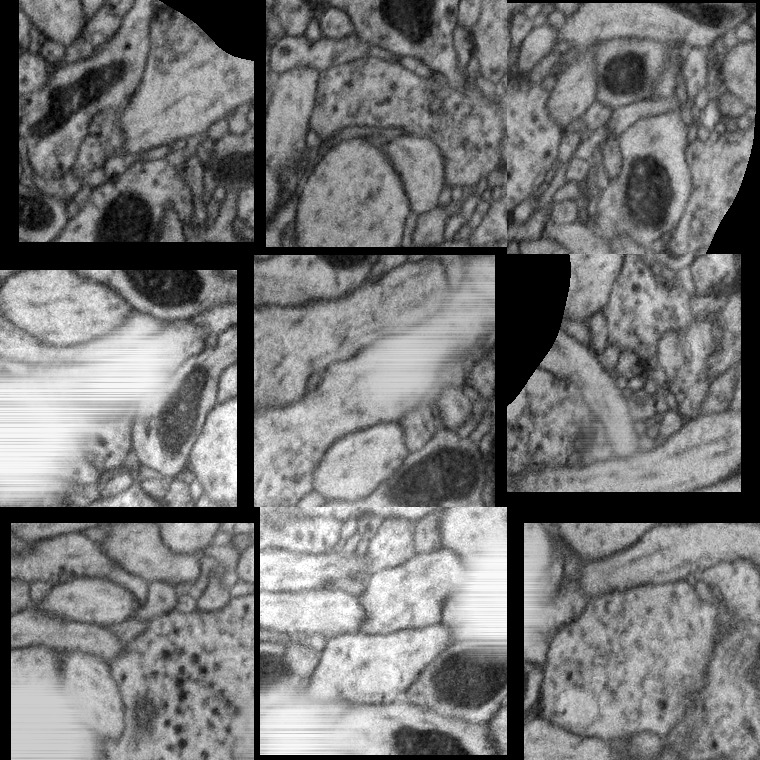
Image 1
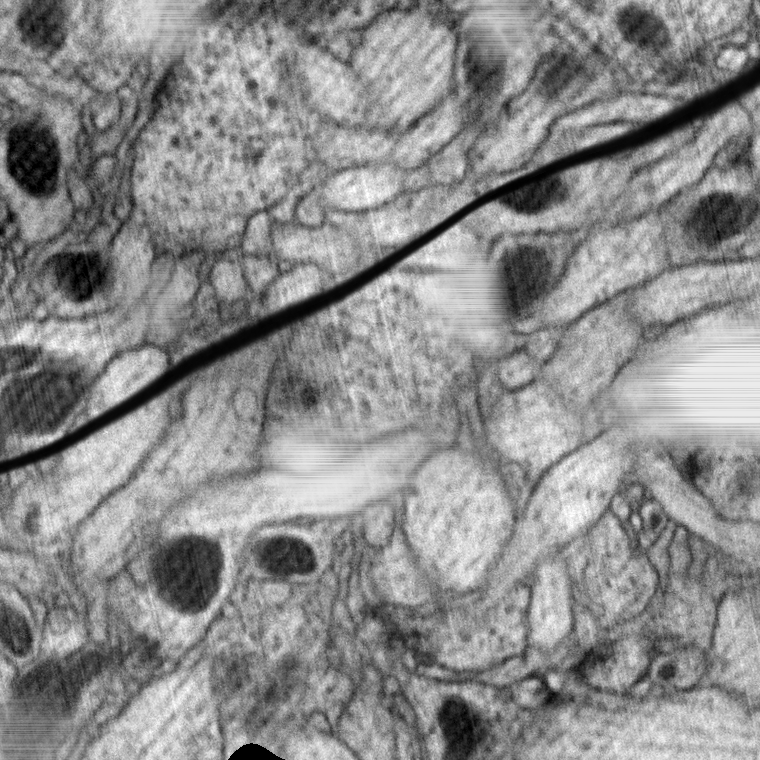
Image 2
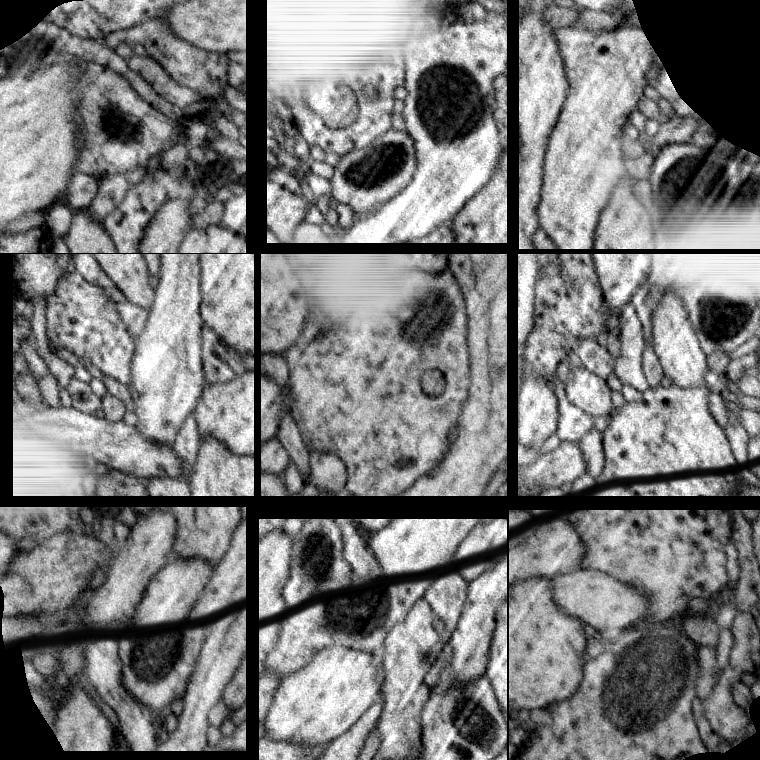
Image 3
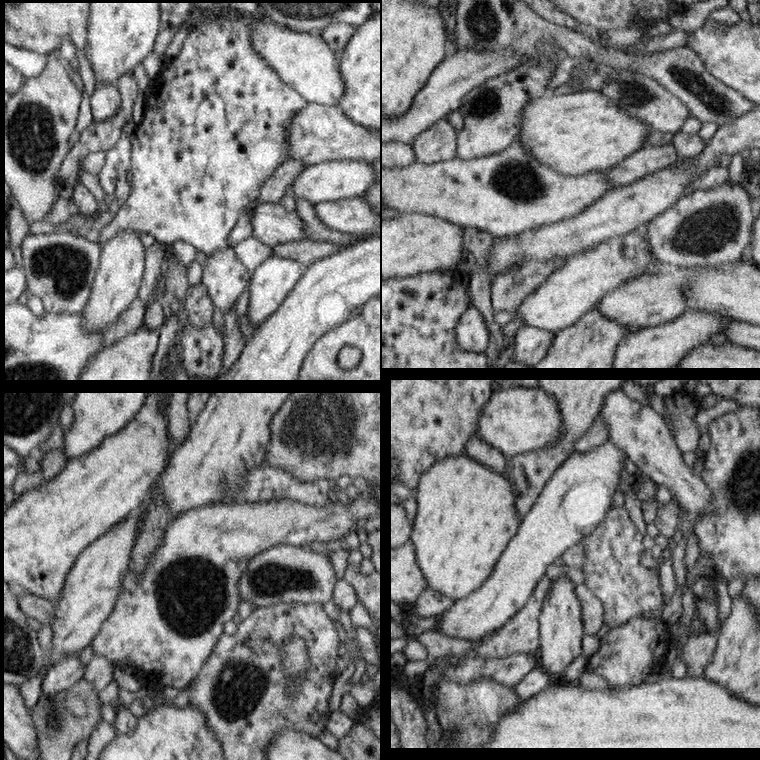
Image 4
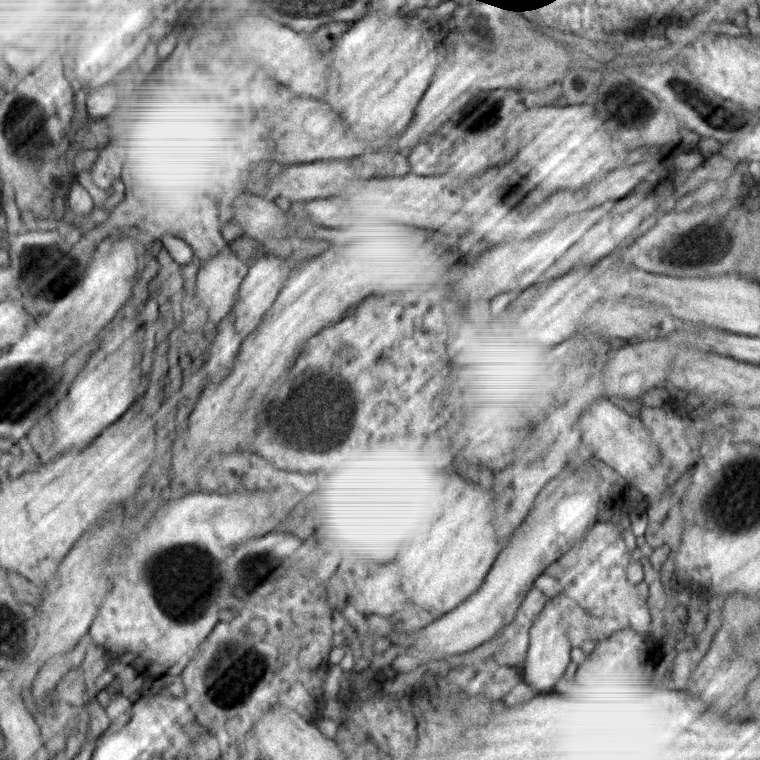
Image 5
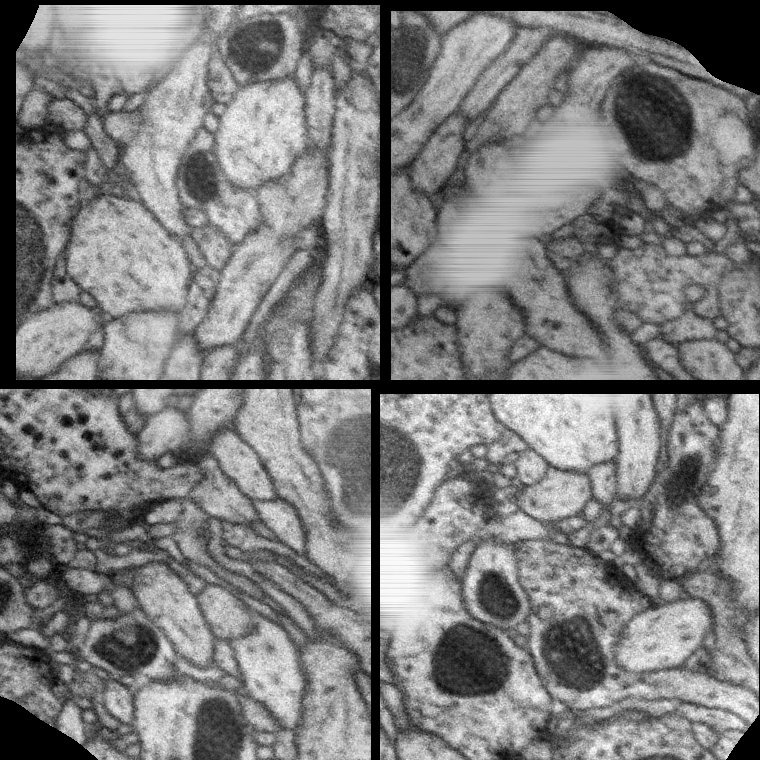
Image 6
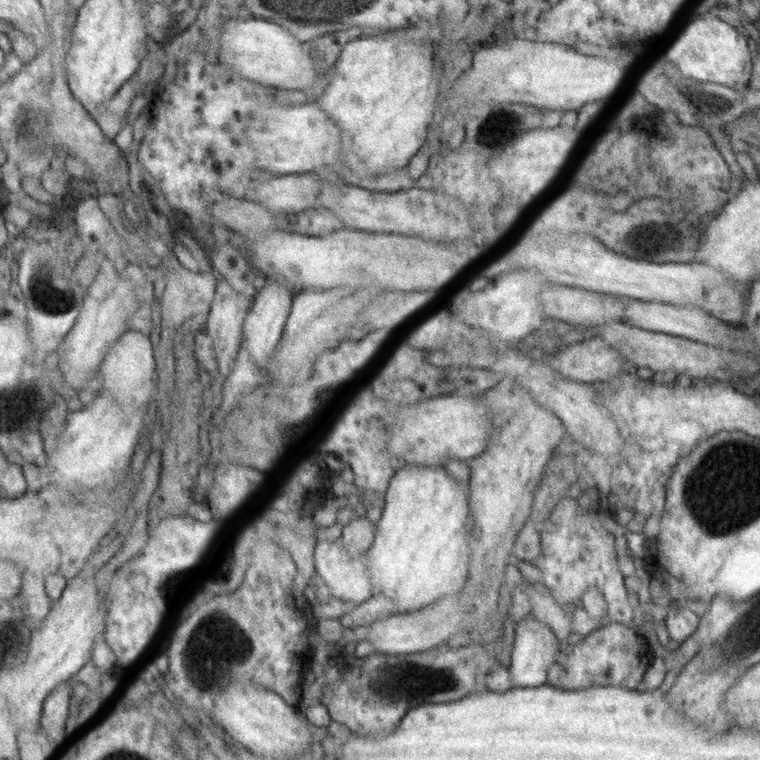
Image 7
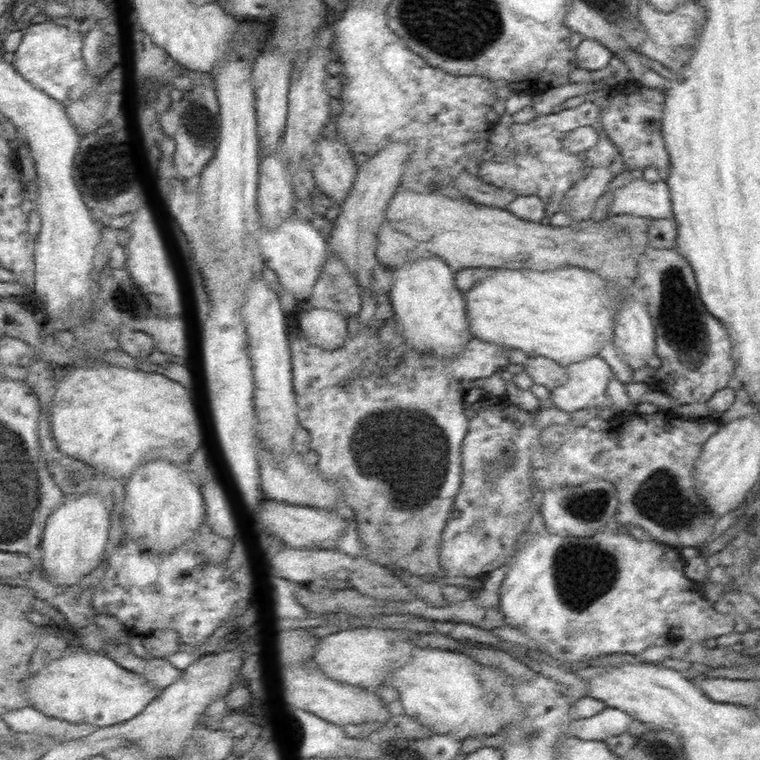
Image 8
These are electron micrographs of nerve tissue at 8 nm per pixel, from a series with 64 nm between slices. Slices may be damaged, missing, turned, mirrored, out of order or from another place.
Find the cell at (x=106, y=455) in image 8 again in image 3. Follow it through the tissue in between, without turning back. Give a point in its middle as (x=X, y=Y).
(x=533, y=654)

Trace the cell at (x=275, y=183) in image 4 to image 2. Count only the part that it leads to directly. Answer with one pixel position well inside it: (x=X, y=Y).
(x=318, y=174)

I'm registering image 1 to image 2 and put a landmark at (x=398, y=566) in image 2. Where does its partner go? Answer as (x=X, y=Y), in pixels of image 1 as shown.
(x=426, y=179)

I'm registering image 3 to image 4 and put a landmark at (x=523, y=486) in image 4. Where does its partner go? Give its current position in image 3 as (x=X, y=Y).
(x=220, y=347)

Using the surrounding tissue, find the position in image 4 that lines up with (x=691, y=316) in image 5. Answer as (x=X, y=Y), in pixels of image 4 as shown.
(x=692, y=303)

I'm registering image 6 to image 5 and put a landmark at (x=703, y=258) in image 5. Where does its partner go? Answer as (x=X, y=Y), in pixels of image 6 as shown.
(x=423, y=47)

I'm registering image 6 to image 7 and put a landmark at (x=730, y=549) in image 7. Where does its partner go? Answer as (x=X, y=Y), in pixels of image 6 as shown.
(x=706, y=146)

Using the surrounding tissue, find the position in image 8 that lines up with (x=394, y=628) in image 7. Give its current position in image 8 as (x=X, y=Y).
(x=627, y=331)

